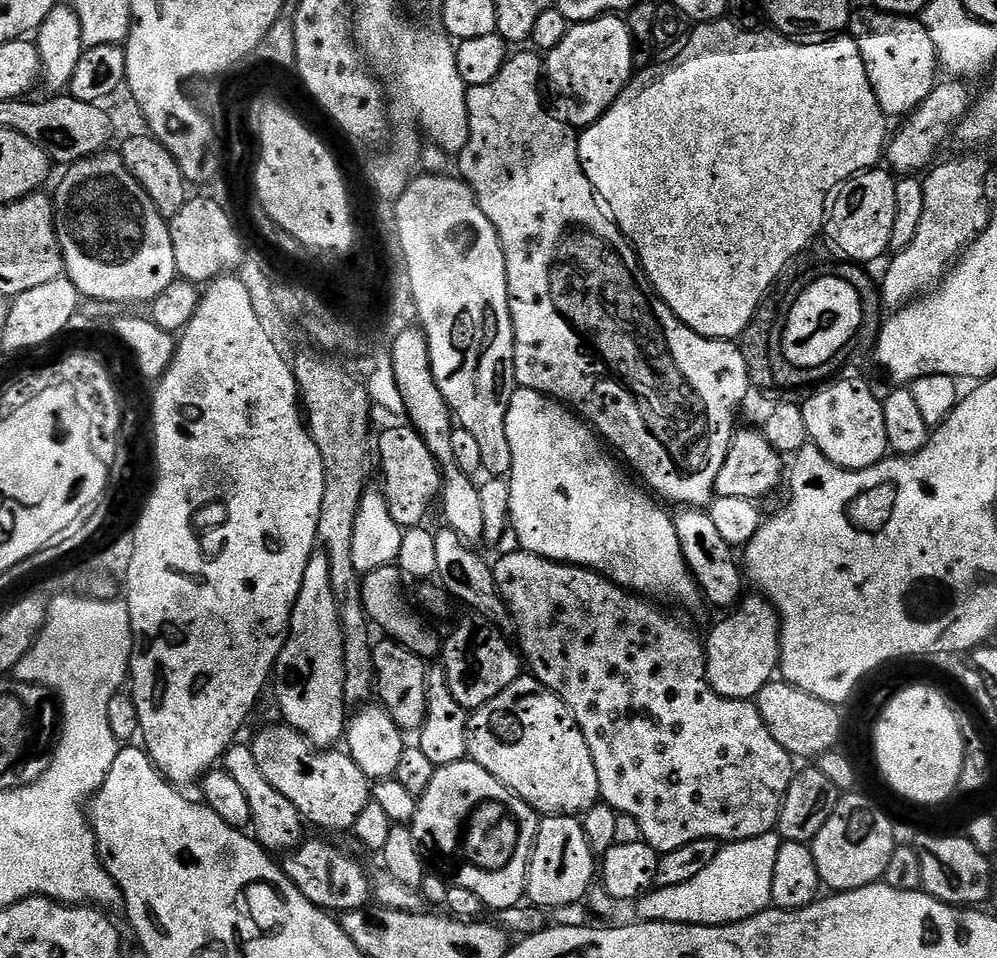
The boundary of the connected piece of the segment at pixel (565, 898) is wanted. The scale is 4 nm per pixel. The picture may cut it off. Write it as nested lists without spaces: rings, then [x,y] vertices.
[[[545,815],[536,831],[528,863],[527,903],[545,910],[568,908],[579,900],[581,903],[587,897],[589,888],[593,887],[597,872],[598,860],[586,838],[583,823],[574,816]]]

